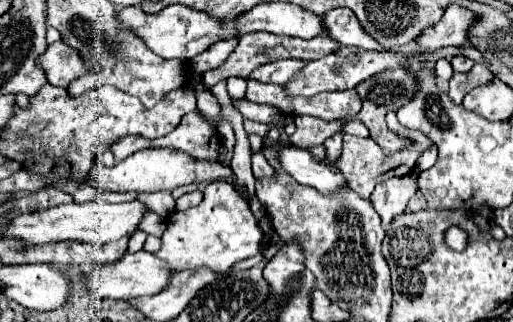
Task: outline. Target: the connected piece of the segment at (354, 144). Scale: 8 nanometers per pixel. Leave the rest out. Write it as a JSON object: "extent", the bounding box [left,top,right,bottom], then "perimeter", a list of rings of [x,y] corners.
{"extent":[335,111,431,198],"perimeter":[[[393,111],[387,114],[386,122],[394,133],[411,140],[411,144],[405,146],[405,148],[401,148],[401,150],[397,150],[395,154],[385,154],[377,146],[377,142],[373,142],[371,138],[357,138],[357,136],[349,136],[349,134],[343,136],[343,154],[335,162],[335,168],[339,168],[343,172],[343,176],[347,178],[347,182],[351,186],[351,190],[355,190],[361,198],[369,198],[371,192],[373,192],[373,188],[379,182],[383,182],[383,180],[393,178],[393,176],[405,176],[405,174],[409,174],[413,170],[413,166],[417,164],[419,154],[431,144],[431,140],[427,140],[425,136],[421,136],[421,132],[415,132],[415,130],[409,132],[407,128],[403,127],[397,120],[396,113]]]}

